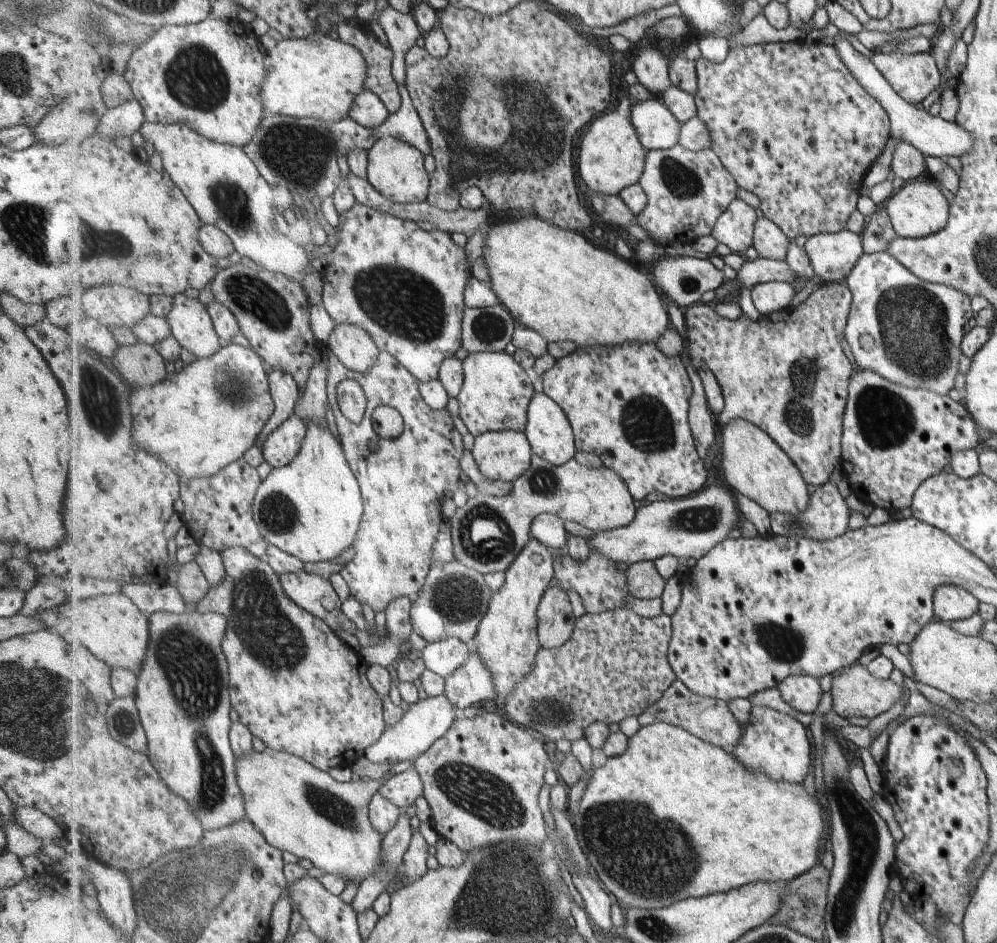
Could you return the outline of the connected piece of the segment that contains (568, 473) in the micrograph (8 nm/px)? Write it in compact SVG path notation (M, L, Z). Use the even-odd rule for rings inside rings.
M534 454L531 468L514 486L513 492L503 497L479 491L449 520L456 560L483 576L506 573L531 542L533 522L543 513L559 515L565 521L599 533L628 526L638 512L635 499L621 476L604 465L599 469L588 468L576 459L557 467Z

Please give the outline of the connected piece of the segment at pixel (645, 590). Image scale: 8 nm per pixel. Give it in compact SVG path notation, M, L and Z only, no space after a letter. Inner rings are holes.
M653 561L637 562L626 570L631 595L639 599L655 599L663 596L666 581Z

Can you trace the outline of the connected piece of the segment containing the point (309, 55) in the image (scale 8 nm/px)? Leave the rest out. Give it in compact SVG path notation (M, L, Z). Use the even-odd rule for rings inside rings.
M315 31L314 34L307 35L306 38L295 39L283 39L278 42L274 48L266 52L267 58L265 58L265 68L267 68L268 74L265 76L264 86L261 86L261 98L263 98L265 113L267 115L283 115L285 117L312 117L320 120L327 120L328 122L335 122L335 120L341 120L341 118L348 117L353 109L357 96L366 90L365 80L368 78L368 63L365 62L364 55L361 54L361 50L357 50L355 46L349 43L341 42L341 40L333 40L331 36L325 35L320 31Z

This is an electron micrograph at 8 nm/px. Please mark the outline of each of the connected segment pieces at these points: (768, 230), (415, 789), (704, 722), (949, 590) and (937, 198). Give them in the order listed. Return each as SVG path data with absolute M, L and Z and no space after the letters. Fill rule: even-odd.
M759 218L756 224L754 248L760 259L788 260L790 239L769 218Z
M410 764L389 776L379 793L389 798L399 809L407 809L415 804L419 796L424 796L425 784L421 774Z
M677 679L665 692L660 702L651 706L644 714L638 717L640 727L647 727L656 723L668 723L689 730L691 734L710 744L723 749L732 749L739 746L743 738L743 728L735 714L731 712L729 704L722 699L703 697L691 692L685 684Z
M953 584L942 585L933 598L934 619L950 624L972 617L977 611L977 599L963 587Z
M913 180L898 190L885 204L898 237L921 238L937 233L947 225L947 202L937 186L929 180Z

